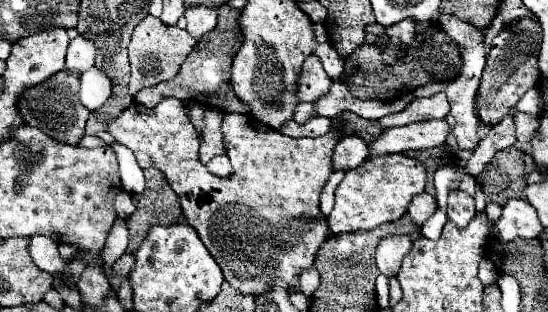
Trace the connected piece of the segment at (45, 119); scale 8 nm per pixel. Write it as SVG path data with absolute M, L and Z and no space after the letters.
M61 70L55 76L51 76L47 82L43 82L41 86L29 88L27 92L23 92L19 100L19 110L25 118L25 124L47 132L55 140L63 138L65 144L77 146L85 134L85 122L91 114L79 102L77 92L79 92L79 72L69 72L69 70Z

